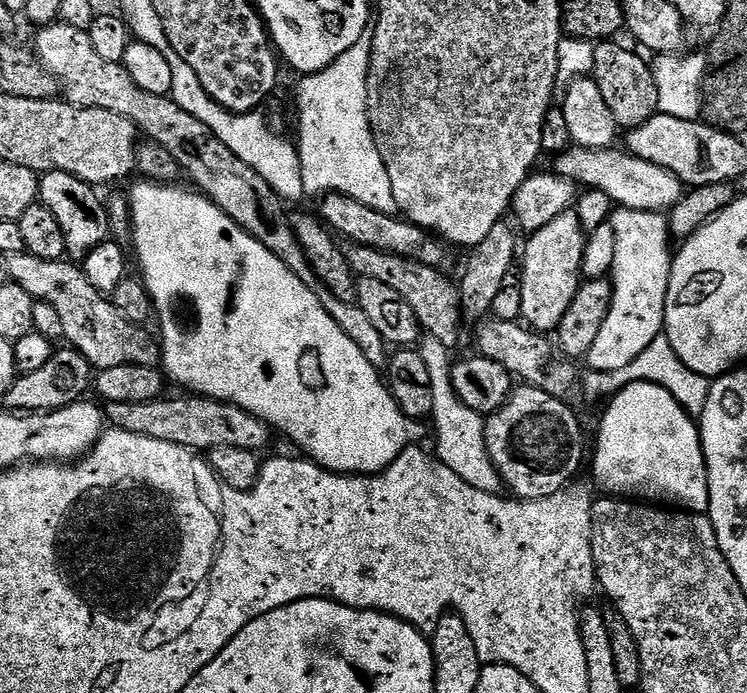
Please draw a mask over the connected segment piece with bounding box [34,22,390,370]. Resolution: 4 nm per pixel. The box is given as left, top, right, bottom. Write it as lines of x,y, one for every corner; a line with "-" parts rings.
59,22
43,25
37,32
36,54
44,67
56,77
63,88
63,97
69,104
82,108
96,108
114,110
116,114
122,114
124,118
130,118
137,127
146,135
153,144
159,144
165,148
178,162
181,173
193,180
191,183
208,199
216,203
233,222
243,230
249,232
270,254
274,254
282,261
295,276
320,299
320,305
342,326
342,334
362,350
362,354
378,370
383,369
390,359
389,349
384,343
382,334
366,310
362,310
357,303
342,302
334,298
334,294
314,274
314,266
306,258
302,246
296,237
296,230
292,226
290,212
287,212
286,204
280,199
258,172
242,162
241,158
234,156
234,150
222,142
206,126
206,122
198,122
194,114
186,114
178,102
174,102
171,95
159,96
150,94
150,90
142,90
130,78
130,74
124,69
123,64
114,64
99,57
94,42
90,40
88,31
77,30
72,26
66,26

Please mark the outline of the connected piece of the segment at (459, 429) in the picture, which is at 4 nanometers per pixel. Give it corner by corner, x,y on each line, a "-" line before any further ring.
429,334
419,341
418,351
422,362
426,362
426,371
430,374
430,394
434,394
430,428
434,438
436,434
436,459
454,470
454,474
458,474
463,481
474,486
474,489
485,491
486,494
501,495
506,485
488,453
484,433
485,417
470,410
470,406
466,406
466,402
462,402
462,398
458,398
456,393
452,381
453,353
442,342
438,342
438,338

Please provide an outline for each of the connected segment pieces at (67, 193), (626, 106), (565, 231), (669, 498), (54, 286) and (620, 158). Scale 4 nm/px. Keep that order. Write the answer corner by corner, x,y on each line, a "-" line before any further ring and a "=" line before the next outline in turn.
45,172
40,176
39,203
46,205
66,234
66,256
69,261
83,262
98,246
110,240
110,208
100,201
93,185
66,172
=
600,42
594,48
594,64
591,79
596,81
610,114
614,114
621,129
637,128
642,122
650,122
660,112
658,86
654,82
651,63
639,56
639,51
631,52
628,48
616,44
620,42
=
575,210
558,214
554,222
527,237
528,245
522,248
524,269
518,272
522,286
522,320
527,327
548,334
559,328
564,315
574,302
582,283
582,258
586,233
=
634,382
615,393
607,401
608,409
600,417
600,430
595,433
596,453
591,453
592,476
600,483
601,493
612,498
631,498
637,502
651,502
672,510
707,513
710,502
708,467
700,441
697,421
662,386
650,382
=
19,252
16,256
7,257
9,264
9,274
11,279
22,286
32,296
33,301
48,303
58,312
62,318
64,331
63,339
67,341
76,351
81,352
93,369
109,368
110,366
150,366
157,367
161,363
160,346
155,335
152,336
147,331
147,327
139,324
131,324
127,318
112,304
111,299
105,293
100,292
87,280
83,267
75,263
63,260
47,260
46,258
34,258
27,252
=
615,147
567,148
555,157
555,175
563,180
570,180
577,186
587,186
589,189
604,192
612,199
613,205
620,208
642,208
667,213
680,201
686,186
670,170
654,166
654,162
646,162
627,150
616,151

